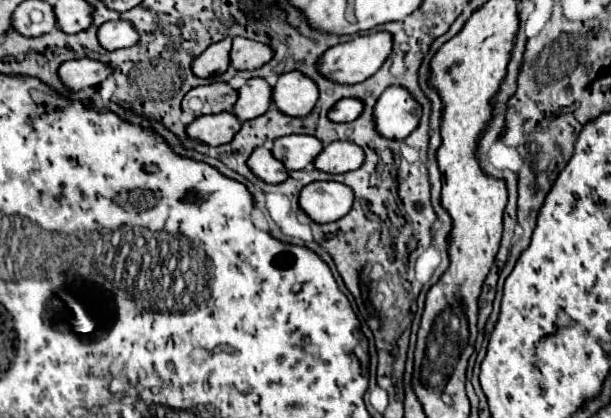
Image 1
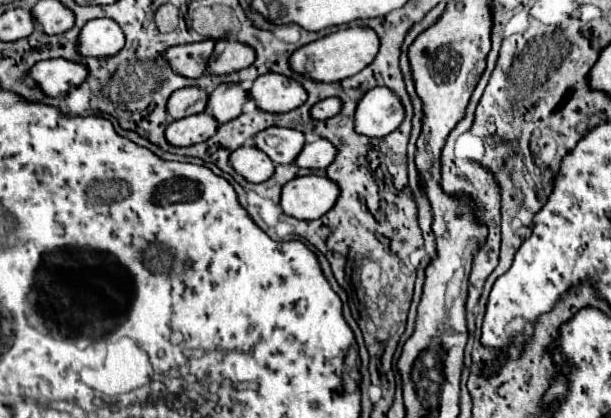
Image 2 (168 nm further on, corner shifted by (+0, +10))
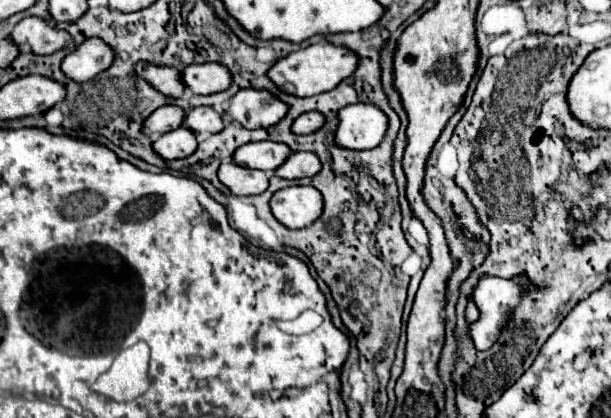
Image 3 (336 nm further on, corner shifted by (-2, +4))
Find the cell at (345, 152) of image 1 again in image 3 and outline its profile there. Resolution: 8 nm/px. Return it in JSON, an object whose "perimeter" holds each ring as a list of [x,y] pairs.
{"perimeter":[[[299,151],[291,153],[287,161],[275,171],[275,175],[283,179],[301,179],[301,177],[313,177],[321,171],[321,159],[311,151]]]}

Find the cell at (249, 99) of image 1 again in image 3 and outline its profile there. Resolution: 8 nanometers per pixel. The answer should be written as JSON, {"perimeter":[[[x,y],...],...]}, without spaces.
{"perimeter":[[[195,107],[191,111],[187,111],[183,125],[187,125],[189,129],[193,129],[197,135],[205,133],[205,135],[213,135],[223,131],[223,113],[215,111],[213,107]]]}

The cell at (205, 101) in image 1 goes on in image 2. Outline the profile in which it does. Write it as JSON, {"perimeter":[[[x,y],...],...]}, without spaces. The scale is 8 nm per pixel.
{"perimeter":[[[197,87],[177,89],[167,99],[167,115],[177,121],[177,119],[195,115],[195,113],[201,113],[205,111],[205,97],[207,93]]]}

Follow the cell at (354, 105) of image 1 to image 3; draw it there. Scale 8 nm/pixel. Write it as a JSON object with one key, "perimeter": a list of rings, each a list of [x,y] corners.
{"perimeter":[[[309,111],[309,113],[303,113],[295,119],[293,123],[293,133],[297,135],[309,135],[309,133],[315,133],[317,129],[321,129],[325,123],[323,115],[319,111]]]}

